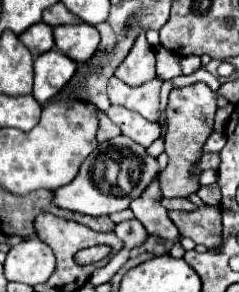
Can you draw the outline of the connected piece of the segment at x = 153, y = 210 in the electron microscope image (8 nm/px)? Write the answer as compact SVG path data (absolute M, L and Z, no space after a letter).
M154 179L144 189L144 193L130 203L130 209L132 209L134 217L146 227L146 231L150 235L156 235L160 239L174 241L174 239L180 237L180 231L170 221L168 211L160 205L160 199L162 199L160 183L158 183L158 179Z

